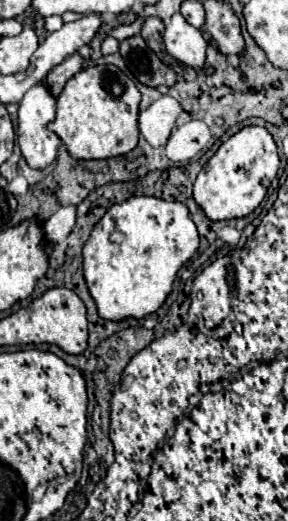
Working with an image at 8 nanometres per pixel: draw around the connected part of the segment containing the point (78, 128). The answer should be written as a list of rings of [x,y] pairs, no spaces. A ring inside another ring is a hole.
[[[116,65],[84,67],[64,85],[56,103],[56,119],[48,129],[64,141],[74,159],[108,159],[136,149],[140,91]]]

